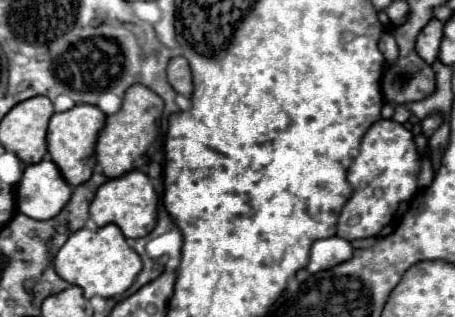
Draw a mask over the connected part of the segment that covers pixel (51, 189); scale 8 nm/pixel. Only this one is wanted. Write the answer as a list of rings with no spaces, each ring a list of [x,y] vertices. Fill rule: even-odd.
[[[52,160],[26,166],[24,176],[16,188],[18,210],[34,220],[54,218],[70,200],[72,186],[60,174]]]

